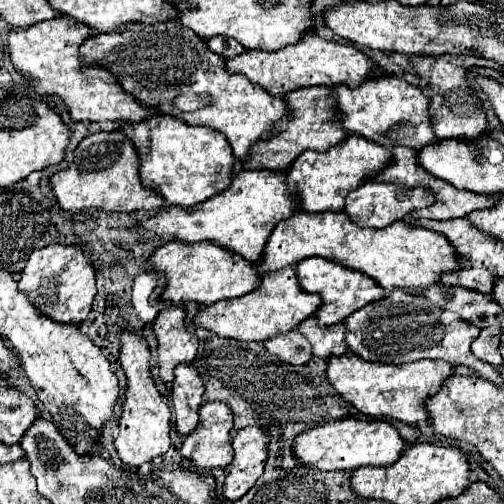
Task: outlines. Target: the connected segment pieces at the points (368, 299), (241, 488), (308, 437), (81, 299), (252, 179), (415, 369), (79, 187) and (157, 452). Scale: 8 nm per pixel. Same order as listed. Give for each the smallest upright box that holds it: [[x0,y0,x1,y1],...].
[[296,257,386,325],[224,427,268,501],[294,419,406,471],[18,245,96,325],[152,169,298,261],[326,353,452,425],[50,131,164,213],[114,331,170,469]]

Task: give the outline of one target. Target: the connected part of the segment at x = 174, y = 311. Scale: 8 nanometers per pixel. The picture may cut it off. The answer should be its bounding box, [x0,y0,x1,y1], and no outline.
[154,305,198,385]

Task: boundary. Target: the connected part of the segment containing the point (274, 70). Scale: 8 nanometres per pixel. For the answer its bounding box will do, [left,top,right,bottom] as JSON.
[226,33,374,97]

